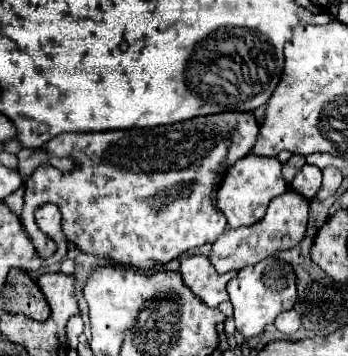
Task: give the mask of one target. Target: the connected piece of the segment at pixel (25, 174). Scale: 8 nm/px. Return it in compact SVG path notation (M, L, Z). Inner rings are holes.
M21 149L17 153L17 159L19 159L19 175L25 183L31 177L31 173L35 171L35 167L41 165L43 161L47 161L49 157L45 157L45 153L41 153L41 149Z

